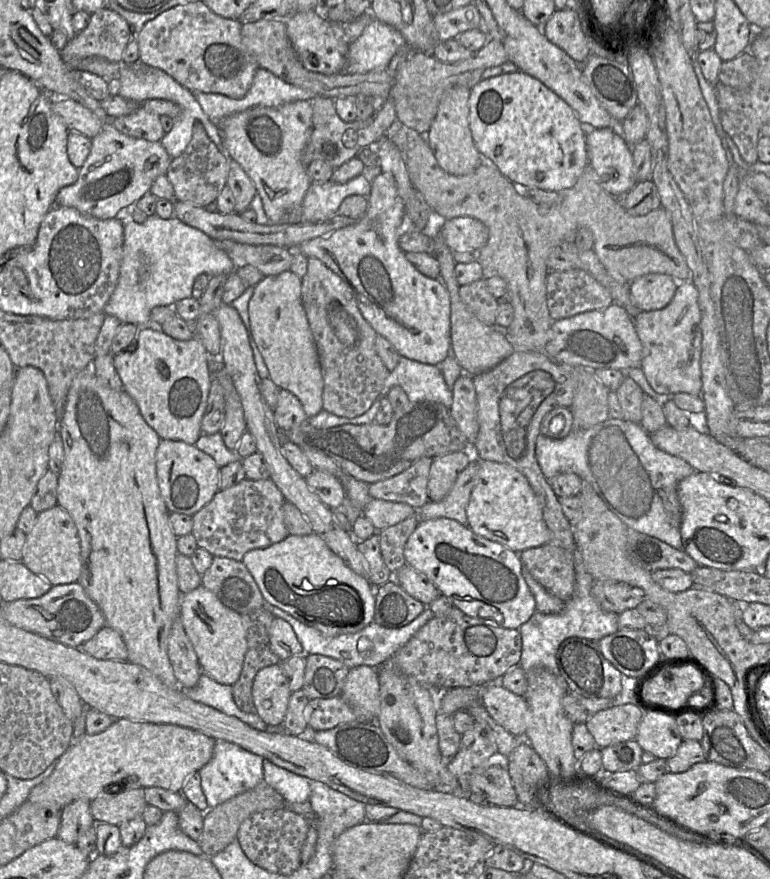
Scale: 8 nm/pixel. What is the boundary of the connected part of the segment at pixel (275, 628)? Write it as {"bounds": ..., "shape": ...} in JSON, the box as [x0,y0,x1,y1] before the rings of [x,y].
{"bounds":[269,617,304,661],"shape":[[[275,617],[269,628],[270,648],[280,661],[285,661],[293,655],[304,654],[292,626],[282,618]]]}

